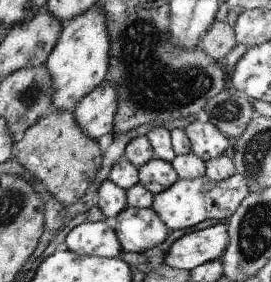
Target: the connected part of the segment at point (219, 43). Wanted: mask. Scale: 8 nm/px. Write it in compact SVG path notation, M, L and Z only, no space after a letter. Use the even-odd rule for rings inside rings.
M213 20L199 42L201 50L215 62L220 62L236 45L233 29L225 21Z

